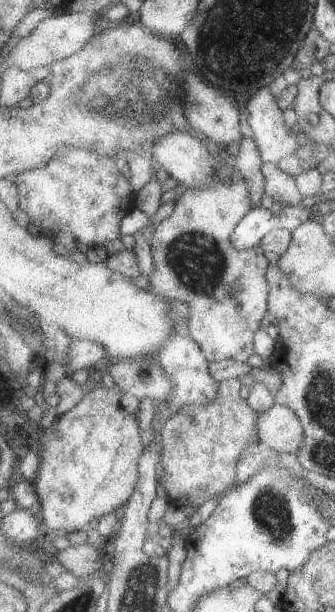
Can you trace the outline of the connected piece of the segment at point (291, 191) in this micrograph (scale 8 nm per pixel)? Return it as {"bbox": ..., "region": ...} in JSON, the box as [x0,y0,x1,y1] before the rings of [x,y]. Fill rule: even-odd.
{"bbox":[262,163,304,207],"region":[[[264,163],[262,170],[265,176],[265,191],[270,199],[277,204],[284,203],[293,207],[302,204],[304,192],[298,192],[294,177],[280,172],[276,163]]]}

